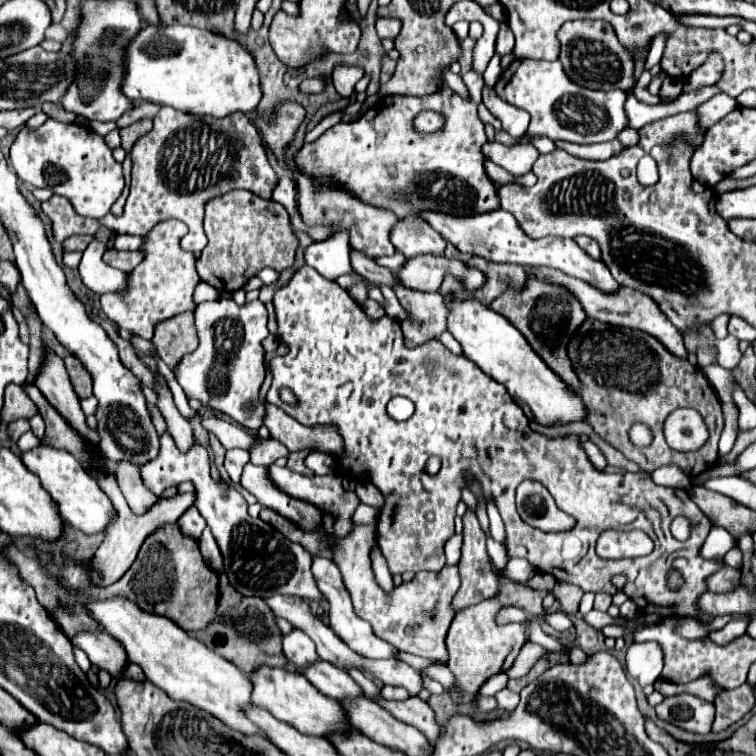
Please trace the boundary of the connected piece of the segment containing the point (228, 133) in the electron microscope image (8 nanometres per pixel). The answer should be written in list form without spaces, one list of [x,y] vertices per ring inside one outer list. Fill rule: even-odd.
[[[162,107],[154,117],[154,129],[140,137],[132,147],[132,163],[132,189],[124,213],[118,217],[108,213],[102,219],[86,219],[74,211],[68,199],[58,195],[44,201],[42,209],[52,221],[54,239],[62,243],[74,233],[96,235],[100,227],[106,227],[114,235],[148,235],[156,223],[178,219],[190,229],[180,241],[182,249],[198,255],[208,243],[202,221],[204,207],[210,199],[236,189],[246,189],[262,199],[272,199],[272,191],[278,185],[278,175],[268,161],[256,125],[240,111],[216,119]]]

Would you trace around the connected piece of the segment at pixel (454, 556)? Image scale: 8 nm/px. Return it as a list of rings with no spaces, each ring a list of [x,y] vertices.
[[[456,533],[446,541],[446,563],[458,563],[460,551],[462,551],[462,535]]]

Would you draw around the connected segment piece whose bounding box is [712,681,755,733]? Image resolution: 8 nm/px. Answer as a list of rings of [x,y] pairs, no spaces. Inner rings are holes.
[[[746,681],[738,689],[730,689],[730,691],[724,691],[722,695],[718,695],[718,699],[714,701],[714,705],[716,705],[716,719],[712,725],[714,733],[728,729],[732,723],[740,721],[746,713],[752,711],[755,704],[754,688],[754,685],[750,685]]]

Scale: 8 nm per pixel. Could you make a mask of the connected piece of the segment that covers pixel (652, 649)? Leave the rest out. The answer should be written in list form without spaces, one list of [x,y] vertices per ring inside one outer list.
[[[646,641],[646,643],[632,643],[626,651],[626,669],[628,675],[638,679],[638,683],[644,685],[652,685],[664,667],[664,653],[660,649],[660,645],[656,645],[654,641]]]

